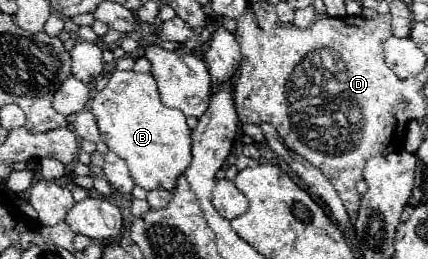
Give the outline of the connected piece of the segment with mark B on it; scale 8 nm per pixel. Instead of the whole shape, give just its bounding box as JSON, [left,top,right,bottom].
[91,71,191,191]

